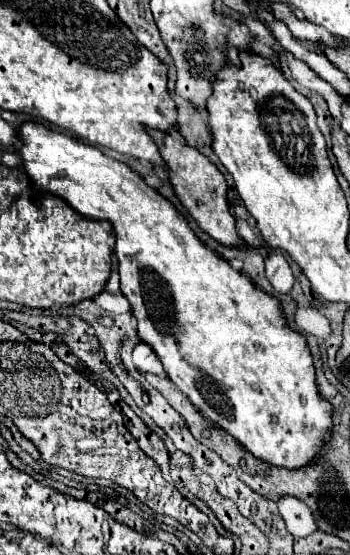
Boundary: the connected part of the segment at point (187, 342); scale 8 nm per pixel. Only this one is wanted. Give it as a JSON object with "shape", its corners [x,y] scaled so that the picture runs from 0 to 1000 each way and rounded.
{"shape":[[[69,222],[57,229],[51,247],[69,254],[69,265],[51,268],[51,279],[69,286],[63,305],[80,312],[80,319],[91,323],[103,344],[137,344],[149,351],[177,355],[206,377],[217,377],[229,387],[251,391],[251,395],[297,395],[314,398],[326,416],[331,416],[331,463],[337,463],[337,485],[343,485],[343,514],[349,514],[349,528],[354,535],[371,542],[377,550],[377,568],[394,575],[394,607],[400,614],[411,614],[417,622],[429,622],[440,629],[440,636],[451,640],[451,647],[469,658],[469,668],[480,672],[480,679],[491,683],[497,694],[509,694],[509,701],[549,723],[549,730],[583,744],[606,762],[617,762],[629,773],[640,773],[646,780],[657,780],[691,805],[703,805],[726,823],[789,838],[789,841],[811,841],[811,845],[857,845],[874,834],[891,834],[891,827],[909,820],[914,805],[926,805],[926,798],[937,798],[943,780],[949,780],[949,730],[914,712],[909,697],[903,697],[903,683],[897,683],[897,650],[886,640],[886,629],[874,622],[874,607],[846,600],[840,593],[823,589],[817,582],[817,568],[806,560],[806,550],[789,535],[743,524],[726,517],[726,510],[686,495],[674,485],[657,481],[651,470],[640,470],[634,463],[623,463],[617,456],[606,456],[594,445],[577,441],[577,434],[554,423],[554,416],[543,413],[531,391],[480,362],[469,359],[446,341],[423,337],[411,330],[411,323],[383,312],[366,297],[297,279],[286,268],[246,261],[200,243],[131,232],[114,222]]]}

